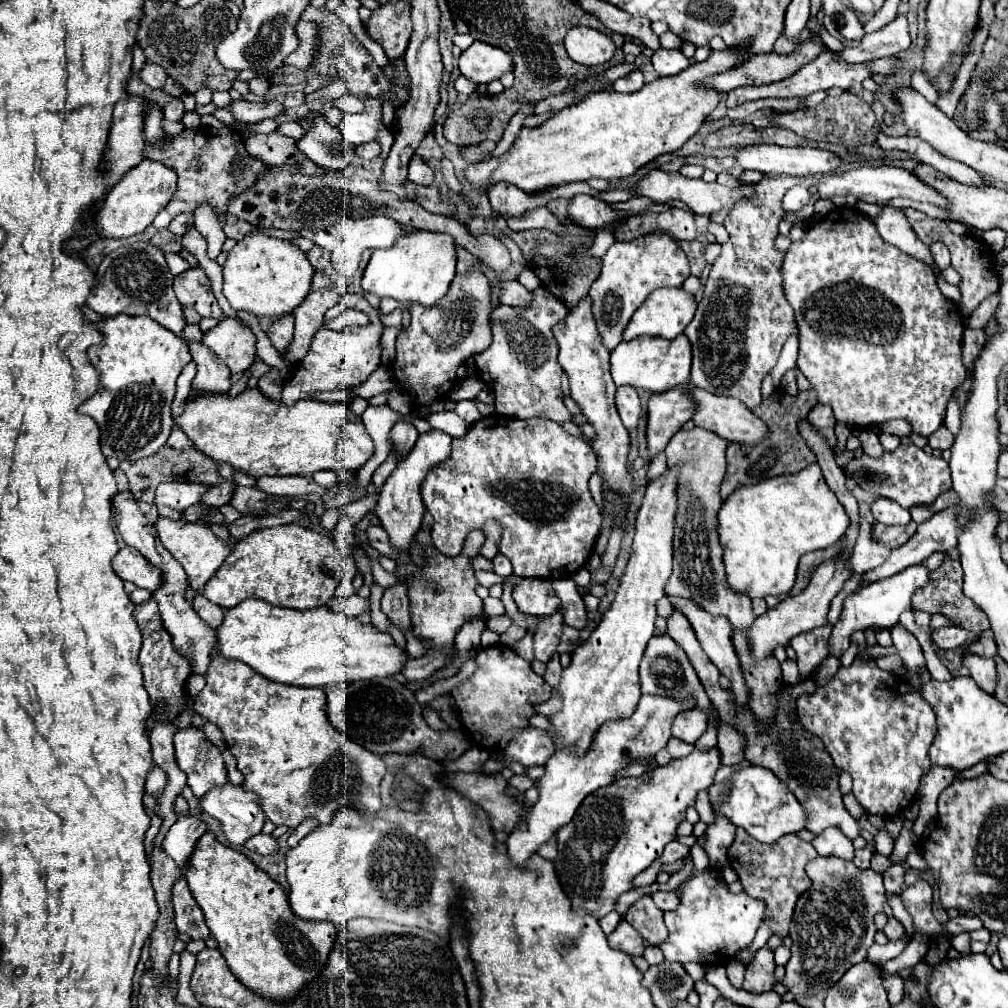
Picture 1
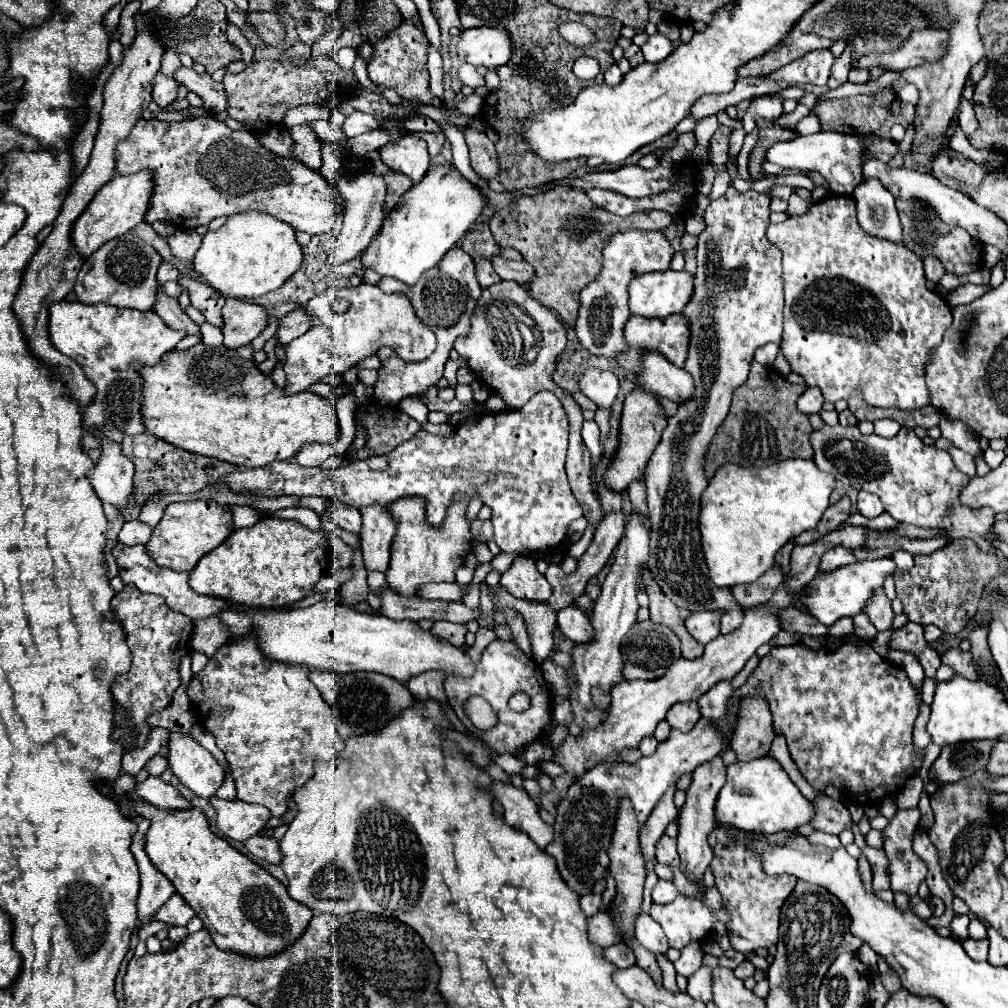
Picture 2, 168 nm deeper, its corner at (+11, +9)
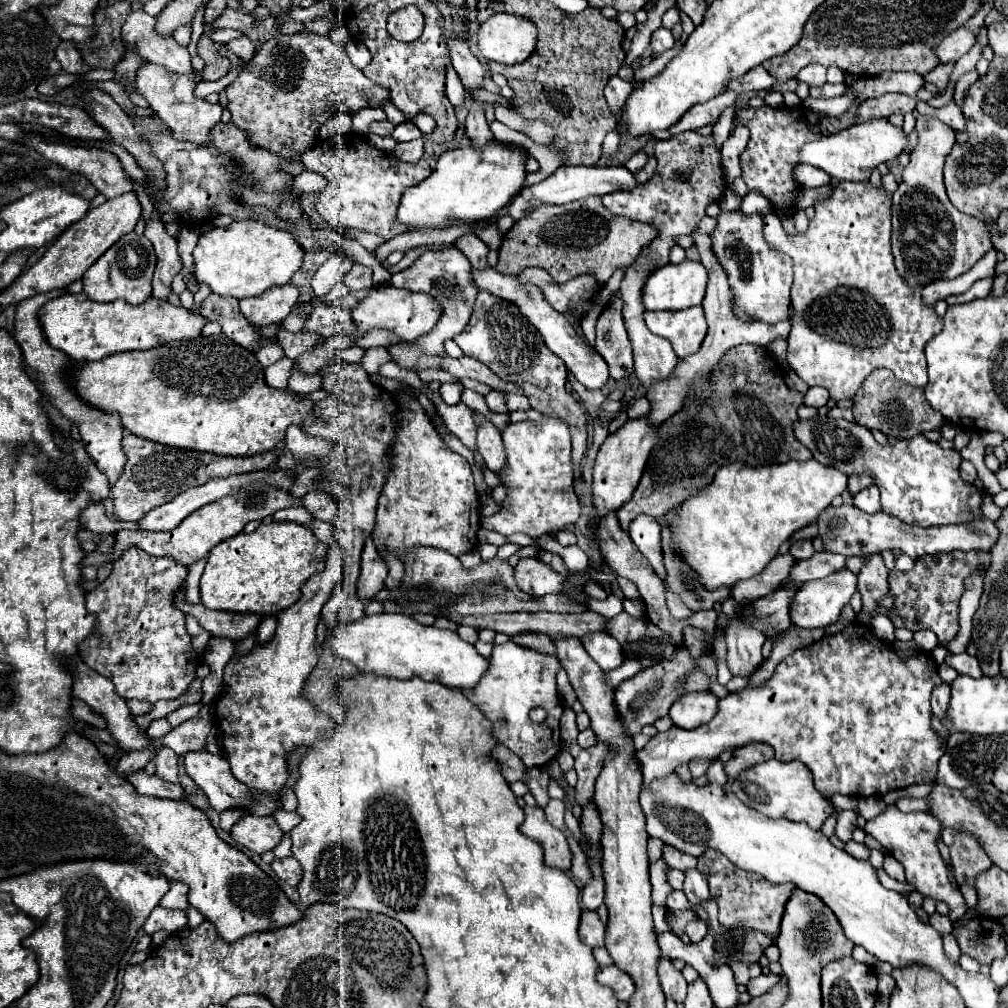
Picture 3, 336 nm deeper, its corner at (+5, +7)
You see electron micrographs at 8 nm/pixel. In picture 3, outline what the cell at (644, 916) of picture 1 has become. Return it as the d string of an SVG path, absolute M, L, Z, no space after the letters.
M664 953L660 955L660 961L658 961L658 977L660 977L660 983L662 983L662 989L664 989L666 997L674 999L676 1003L684 1001L686 981L684 981L682 973L672 965L672 959Z

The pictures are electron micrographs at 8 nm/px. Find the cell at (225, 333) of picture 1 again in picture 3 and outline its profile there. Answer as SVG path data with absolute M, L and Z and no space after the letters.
M294 285L286 287L272 287L258 299L242 299L240 311L242 315L258 329L268 327L272 323L282 323L292 307L298 301L298 289Z

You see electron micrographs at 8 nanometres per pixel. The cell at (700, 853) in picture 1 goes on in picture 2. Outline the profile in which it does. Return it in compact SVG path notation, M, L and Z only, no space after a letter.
M662 879L658 881L658 885L656 885L654 891L652 891L652 899L654 899L654 903L658 903L658 905L666 905L668 901L674 901L676 895L678 895L678 891L676 891L674 883L662 881Z

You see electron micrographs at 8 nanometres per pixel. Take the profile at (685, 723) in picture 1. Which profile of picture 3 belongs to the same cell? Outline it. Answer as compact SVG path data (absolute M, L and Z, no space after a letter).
M710 691L702 695L686 695L686 699L680 699L670 707L670 719L682 729L694 729L700 723L710 721L716 709L718 697Z

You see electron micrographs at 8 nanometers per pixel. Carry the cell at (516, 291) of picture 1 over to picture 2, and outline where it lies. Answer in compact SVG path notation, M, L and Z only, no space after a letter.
M476 257L476 259L474 259L474 265L476 265L476 277L478 277L480 287L490 287L490 285L494 285L494 283L500 281L498 273L492 269L490 259L486 259L486 257Z

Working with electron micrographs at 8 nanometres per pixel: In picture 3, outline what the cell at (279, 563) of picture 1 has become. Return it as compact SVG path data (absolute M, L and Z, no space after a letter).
M264 521L254 533L240 533L214 547L206 559L204 575L200 579L200 601L208 609L222 609L234 613L256 613L256 615L276 615L286 607L294 605L302 597L302 585L314 575L324 571L328 555L328 545L320 543L310 527L300 523L276 523Z

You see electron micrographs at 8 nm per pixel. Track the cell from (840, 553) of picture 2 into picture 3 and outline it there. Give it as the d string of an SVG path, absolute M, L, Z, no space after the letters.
M822 551L822 553L814 553L810 559L798 561L792 567L790 577L796 579L798 583L806 583L806 581L814 581L814 579L822 579L826 575L832 575L834 571L840 571L844 567L846 567L844 555Z

